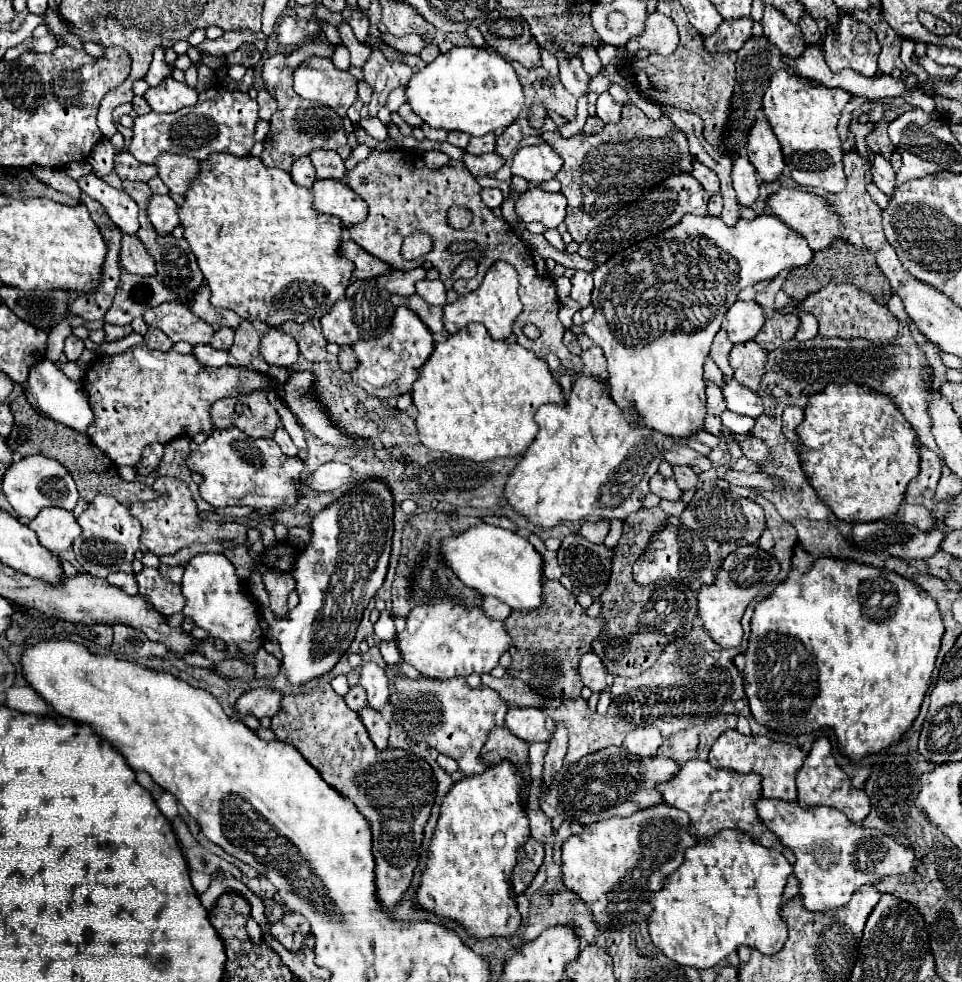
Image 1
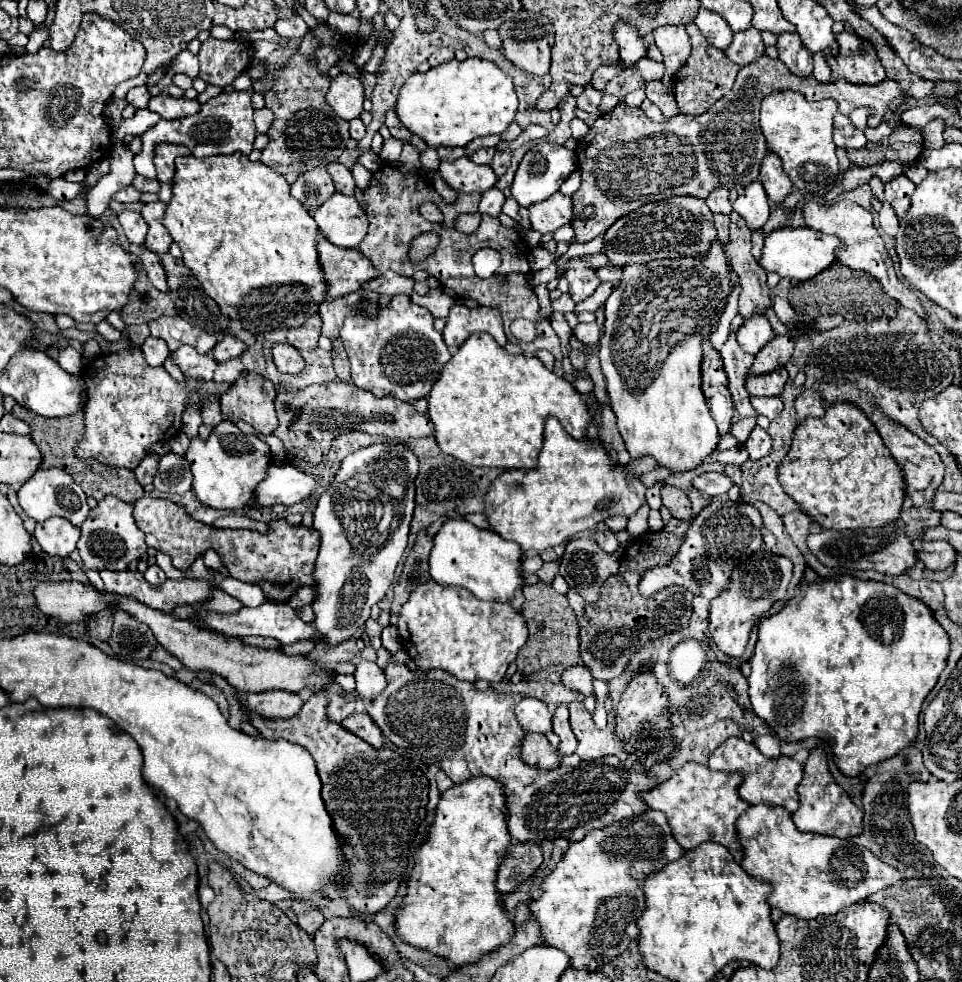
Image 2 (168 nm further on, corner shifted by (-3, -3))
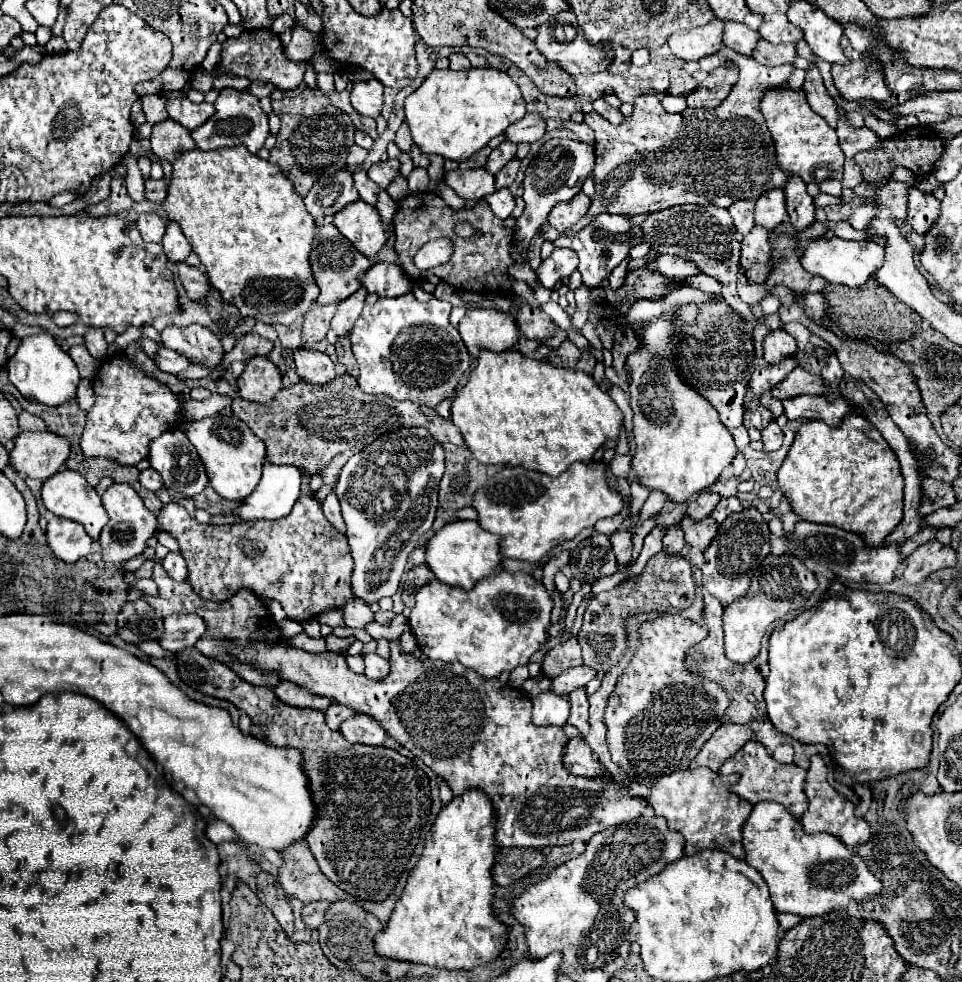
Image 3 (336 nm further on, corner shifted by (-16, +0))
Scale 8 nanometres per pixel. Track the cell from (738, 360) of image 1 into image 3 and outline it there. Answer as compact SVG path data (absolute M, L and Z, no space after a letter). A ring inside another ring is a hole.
M796 367L784 381L772 387L772 395L776 399L788 399L796 395L820 395L826 387L822 385L820 375L812 375L802 367Z

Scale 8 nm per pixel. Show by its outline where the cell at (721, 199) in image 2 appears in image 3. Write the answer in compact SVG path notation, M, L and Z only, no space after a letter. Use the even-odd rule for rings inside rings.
M734 201L728 207L728 213L732 215L732 221L742 235L750 233L754 227L754 201Z

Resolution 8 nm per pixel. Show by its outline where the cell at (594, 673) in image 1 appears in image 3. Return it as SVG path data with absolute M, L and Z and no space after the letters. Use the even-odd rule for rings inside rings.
M586 665L566 669L556 679L552 679L552 691L558 695L570 693L578 687L586 687L586 683L592 681L594 677L596 677L596 671L592 667L586 667Z

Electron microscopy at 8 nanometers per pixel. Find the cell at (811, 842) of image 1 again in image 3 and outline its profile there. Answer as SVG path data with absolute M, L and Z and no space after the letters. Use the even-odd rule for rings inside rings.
M762 801L754 805L748 821L744 823L742 835L746 863L752 865L764 877L776 911L794 913L800 917L824 917L830 911L846 911L852 901L866 901L878 895L882 889L882 881L868 869L868 865L864 865L864 859L854 849L848 849L830 833L804 833L802 823L774 801Z

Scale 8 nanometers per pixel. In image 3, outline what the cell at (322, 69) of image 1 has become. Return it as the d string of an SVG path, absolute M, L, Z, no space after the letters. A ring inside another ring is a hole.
M368 79L368 81L356 81L350 93L352 107L360 115L368 117L378 117L382 111L382 83L378 79Z

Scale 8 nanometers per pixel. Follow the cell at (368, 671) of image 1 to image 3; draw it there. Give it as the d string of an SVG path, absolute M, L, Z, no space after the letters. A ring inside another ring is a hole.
M364 653L364 663L366 663L366 677L368 679L374 679L374 681L380 681L388 675L390 671L390 663L386 659L382 659L378 653Z

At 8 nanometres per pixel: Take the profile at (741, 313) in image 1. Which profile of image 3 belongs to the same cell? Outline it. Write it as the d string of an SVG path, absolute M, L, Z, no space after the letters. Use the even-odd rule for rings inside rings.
M784 329L770 331L764 337L762 347L764 347L764 359L768 363L778 363L782 357L788 357L788 355L798 353L798 347L796 347L794 337L790 333L786 333Z

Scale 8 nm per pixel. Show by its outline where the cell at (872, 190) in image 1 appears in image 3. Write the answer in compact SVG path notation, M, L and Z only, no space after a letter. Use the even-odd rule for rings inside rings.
M866 203L858 207L848 218L850 225L856 230L864 230L869 221L877 217L880 207L873 203Z

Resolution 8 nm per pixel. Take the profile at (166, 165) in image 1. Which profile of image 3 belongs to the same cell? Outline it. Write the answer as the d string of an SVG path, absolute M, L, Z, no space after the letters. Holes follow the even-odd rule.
M166 119L166 121L154 125L150 143L152 143L154 155L162 161L168 161L168 163L174 161L182 151L196 147L194 139L190 137L190 131L180 127L172 119Z

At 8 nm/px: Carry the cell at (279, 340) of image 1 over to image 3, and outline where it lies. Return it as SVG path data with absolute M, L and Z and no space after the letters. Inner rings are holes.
M300 347L294 351L294 363L296 363L296 373L300 375L300 379L308 383L324 385L336 377L332 359L322 351Z

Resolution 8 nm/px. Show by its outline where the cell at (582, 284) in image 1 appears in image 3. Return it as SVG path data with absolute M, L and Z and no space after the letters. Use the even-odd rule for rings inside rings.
M600 213L590 225L586 225L580 233L572 235L572 237L566 237L566 235L560 235L556 241L554 241L555 247L568 247L572 251L578 253L578 271L582 275L582 283L590 289L594 287L602 287L604 281L610 277L612 269L616 265L620 265L622 259L626 259L628 255L628 249L640 241L642 237L642 229L640 225L630 225L630 219L628 217L620 217L620 215L610 215L610 213Z

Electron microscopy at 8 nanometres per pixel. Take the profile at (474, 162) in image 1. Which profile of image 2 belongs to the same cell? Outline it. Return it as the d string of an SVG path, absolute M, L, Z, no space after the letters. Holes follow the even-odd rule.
M459 158L455 162L441 162L439 174L447 182L447 186L453 188L455 192L483 194L497 182L497 176L491 172L489 166L479 166L469 158Z

